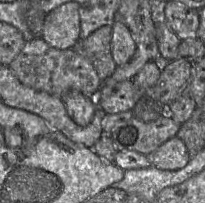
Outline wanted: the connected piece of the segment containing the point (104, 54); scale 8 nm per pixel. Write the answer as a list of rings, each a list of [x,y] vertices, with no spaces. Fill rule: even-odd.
[[[105,25],[72,48],[91,62],[102,81],[109,78],[117,66],[111,54],[111,37],[112,26]]]

